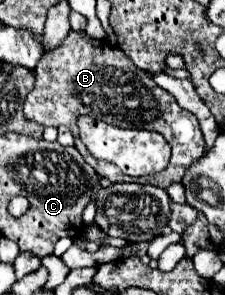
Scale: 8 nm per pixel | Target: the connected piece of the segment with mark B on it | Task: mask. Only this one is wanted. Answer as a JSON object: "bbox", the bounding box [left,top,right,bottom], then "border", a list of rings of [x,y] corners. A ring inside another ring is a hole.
{"bbox":[25,31,205,187],"border":[[[71,31],[65,41],[43,55],[43,61],[35,67],[35,87],[25,99],[25,117],[43,127],[69,127],[75,135],[75,147],[83,155],[83,159],[105,179],[111,183],[151,183],[157,187],[169,187],[175,181],[181,181],[187,169],[205,155],[205,141],[197,123],[197,117],[179,107],[179,103],[165,89],[157,87],[149,73],[135,67],[133,61],[115,45],[107,41],[91,41],[85,31]],[[79,115],[99,117],[107,123],[127,125],[133,129],[151,129],[161,133],[171,149],[171,163],[167,169],[155,175],[145,177],[129,177],[117,165],[105,163],[89,155],[85,145],[79,139],[77,123],[69,119],[77,119]]]}

